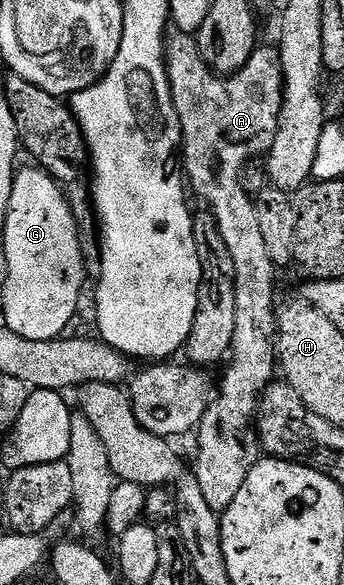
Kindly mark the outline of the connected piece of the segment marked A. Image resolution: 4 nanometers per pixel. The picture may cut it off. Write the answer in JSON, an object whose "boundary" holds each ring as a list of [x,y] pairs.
{"boundary":[[[173,33],[165,40],[165,68],[171,85],[171,97],[175,101],[175,113],[181,122],[180,158],[183,171],[187,176],[188,186],[205,199],[204,206],[212,210],[219,233],[223,237],[233,262],[233,289],[235,293],[235,335],[231,354],[228,356],[229,368],[225,376],[219,379],[219,390],[209,401],[209,408],[203,413],[201,423],[195,429],[197,435],[197,467],[195,474],[199,489],[207,505],[218,513],[224,513],[235,501],[247,473],[259,461],[259,444],[256,434],[250,428],[254,426],[259,396],[275,379],[275,306],[273,290],[277,287],[278,268],[271,261],[270,254],[263,243],[262,230],[255,217],[254,200],[244,191],[241,184],[242,167],[257,154],[268,152],[281,116],[281,102],[285,96],[285,78],[281,72],[281,57],[265,45],[258,46],[252,57],[243,65],[243,69],[234,75],[220,76],[209,68],[197,48],[196,38],[192,35]]]}

